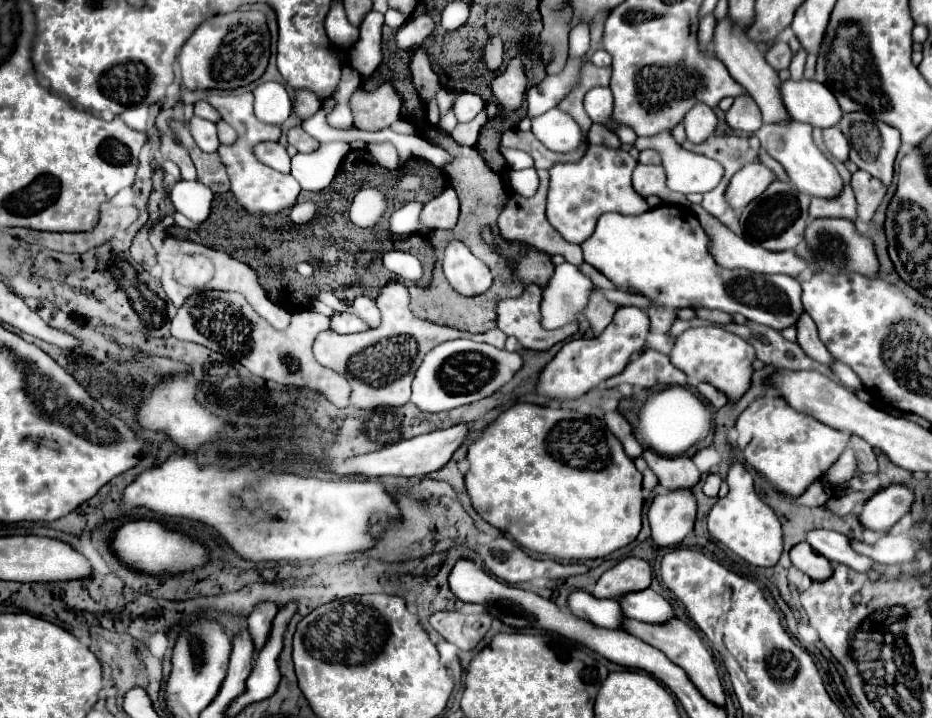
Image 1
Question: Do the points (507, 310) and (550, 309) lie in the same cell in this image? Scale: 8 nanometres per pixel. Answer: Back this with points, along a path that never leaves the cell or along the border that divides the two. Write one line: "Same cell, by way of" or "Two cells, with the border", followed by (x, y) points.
Two cells, with the border (543, 287), (543, 301), (541, 304), (541, 324), (543, 328), (556, 330), (561, 326), (565, 326), (565, 324), (574, 321), (578, 322)

